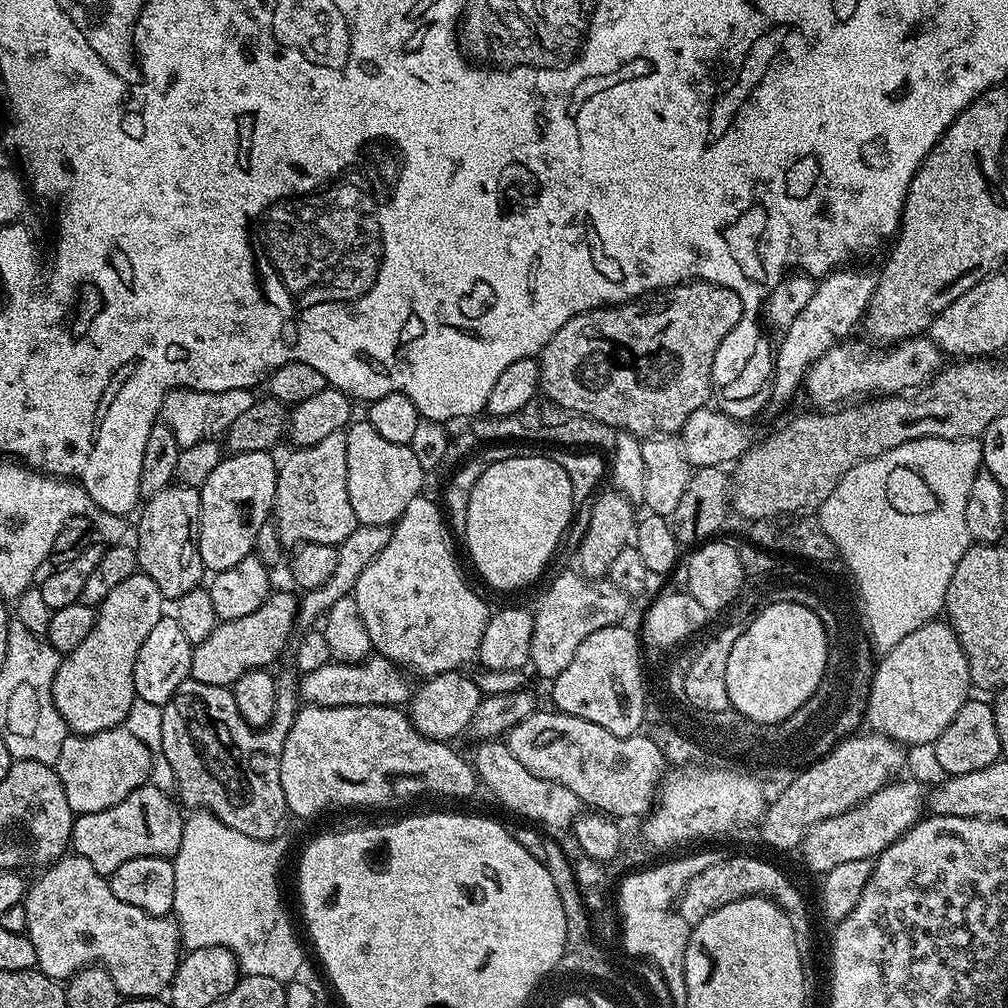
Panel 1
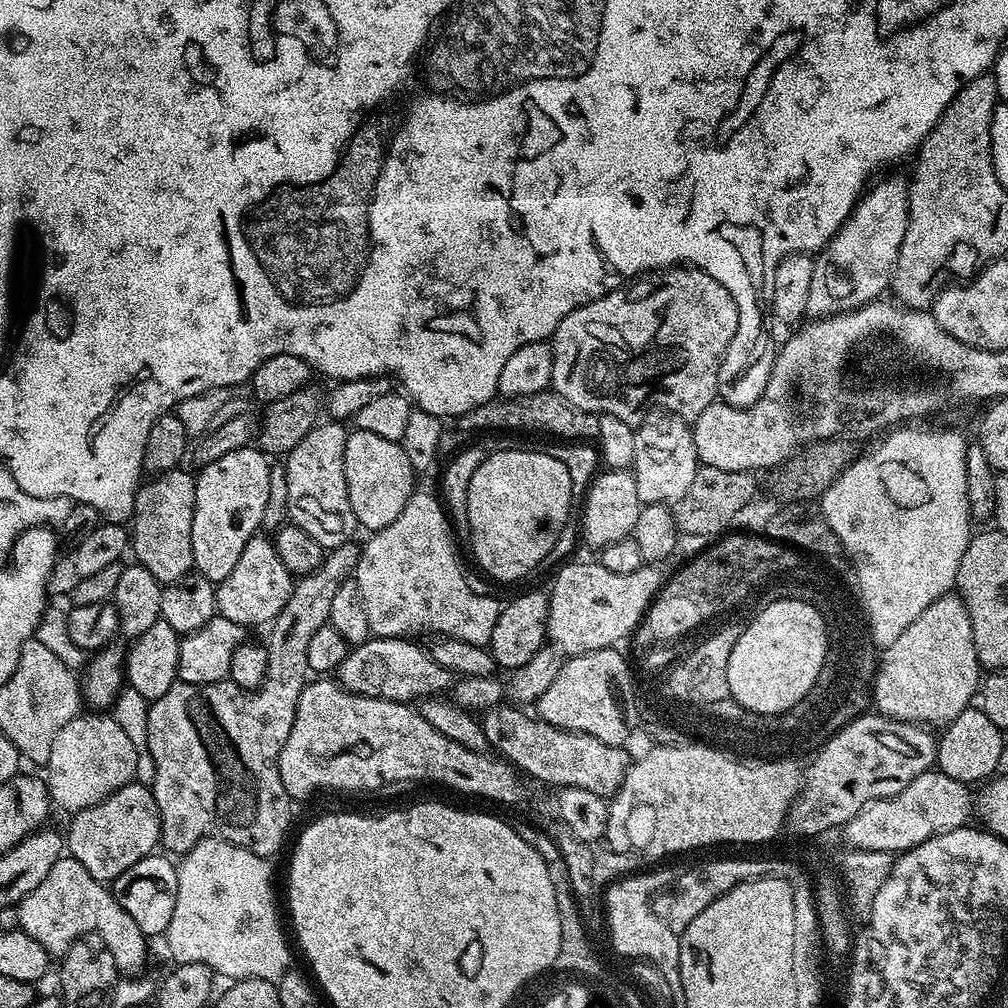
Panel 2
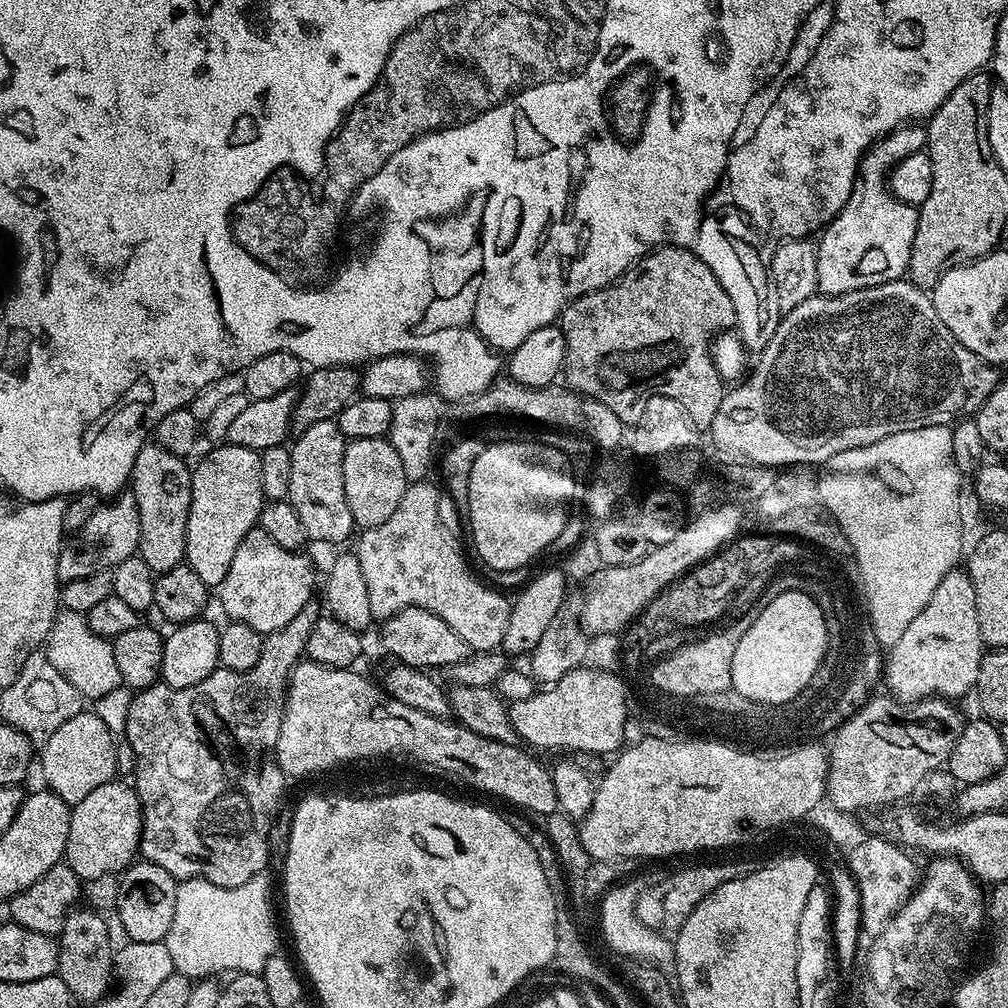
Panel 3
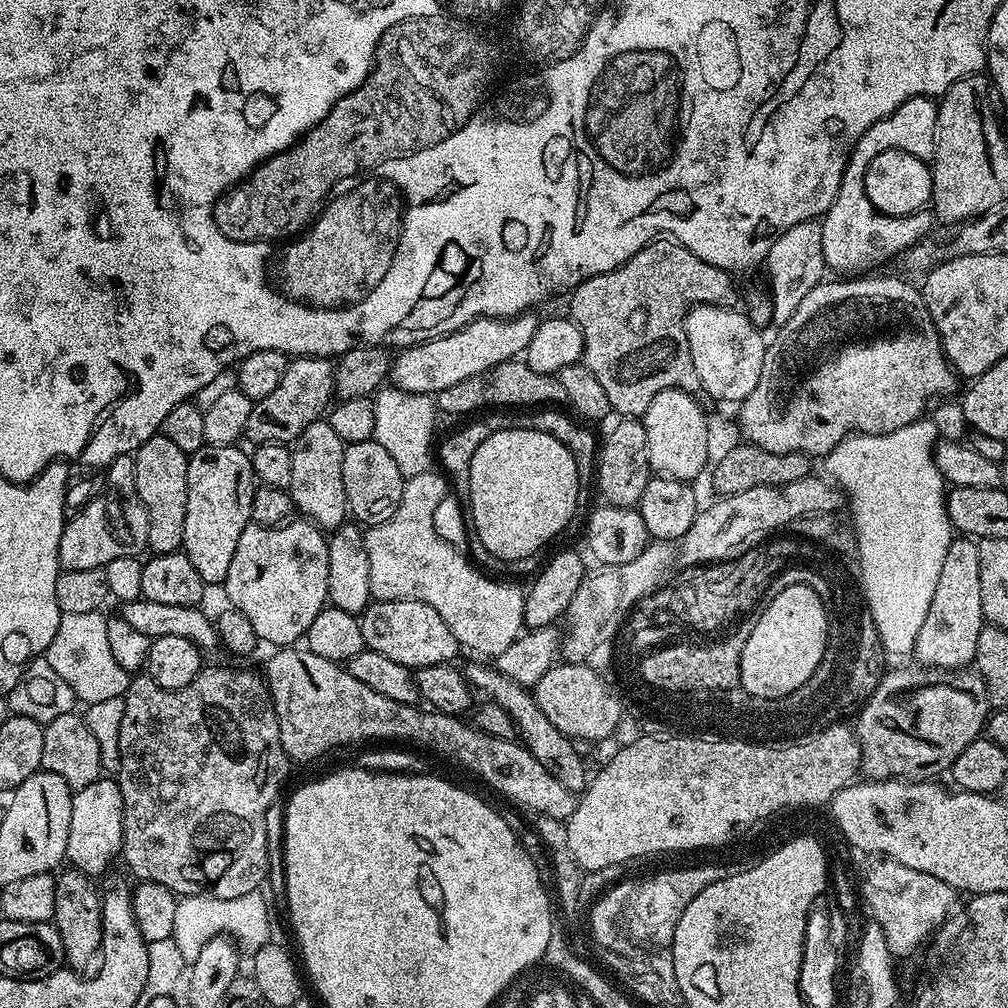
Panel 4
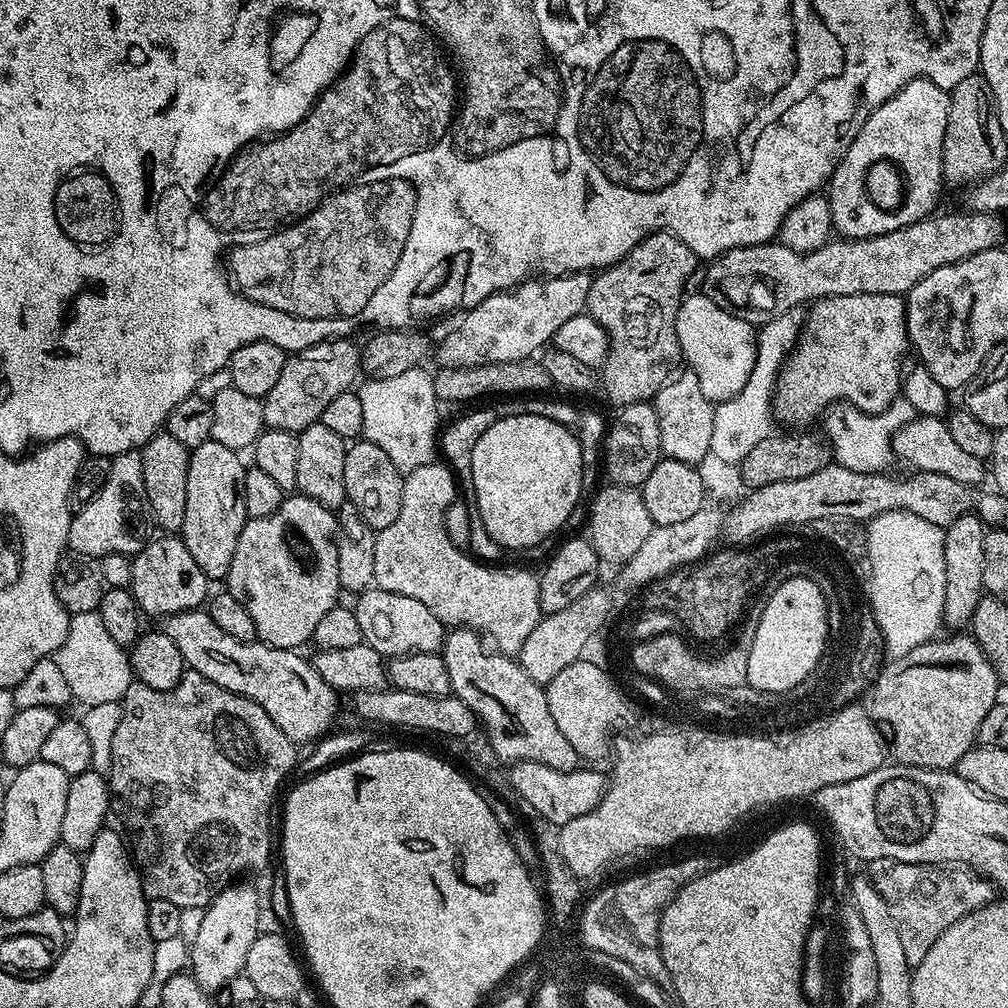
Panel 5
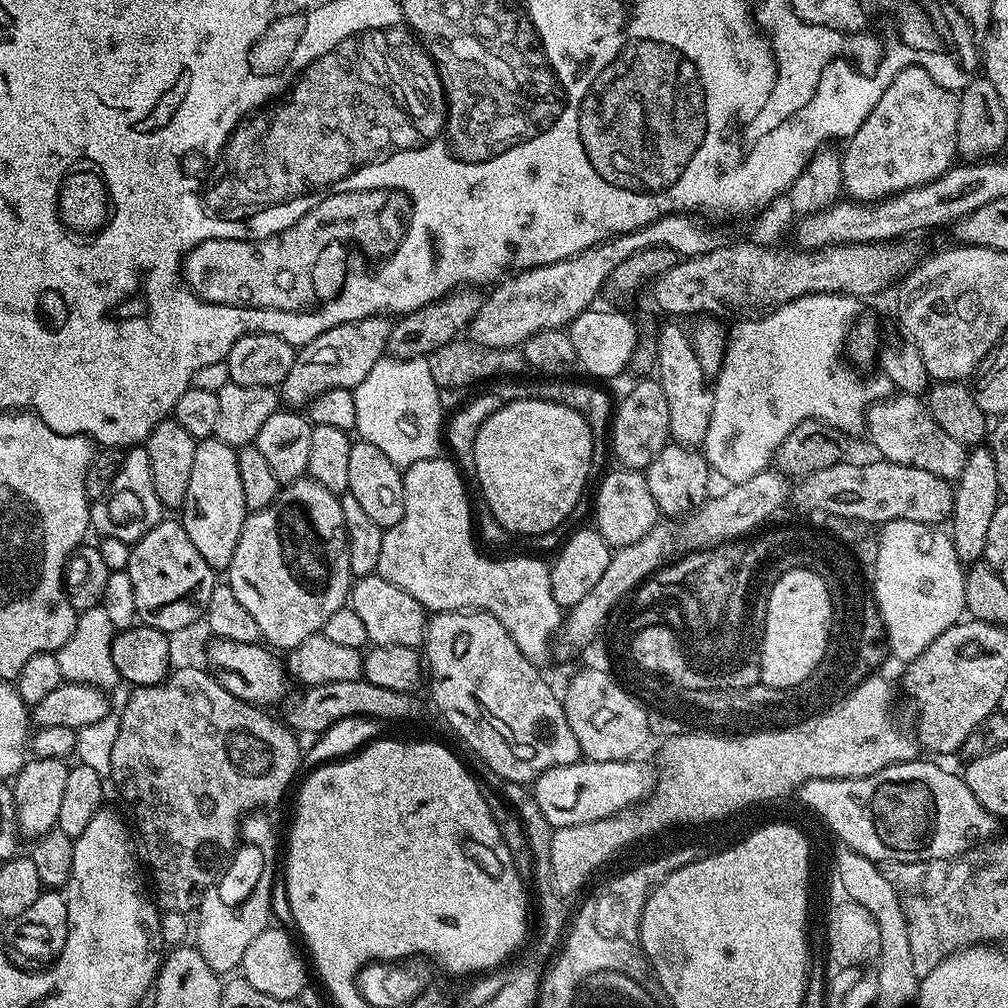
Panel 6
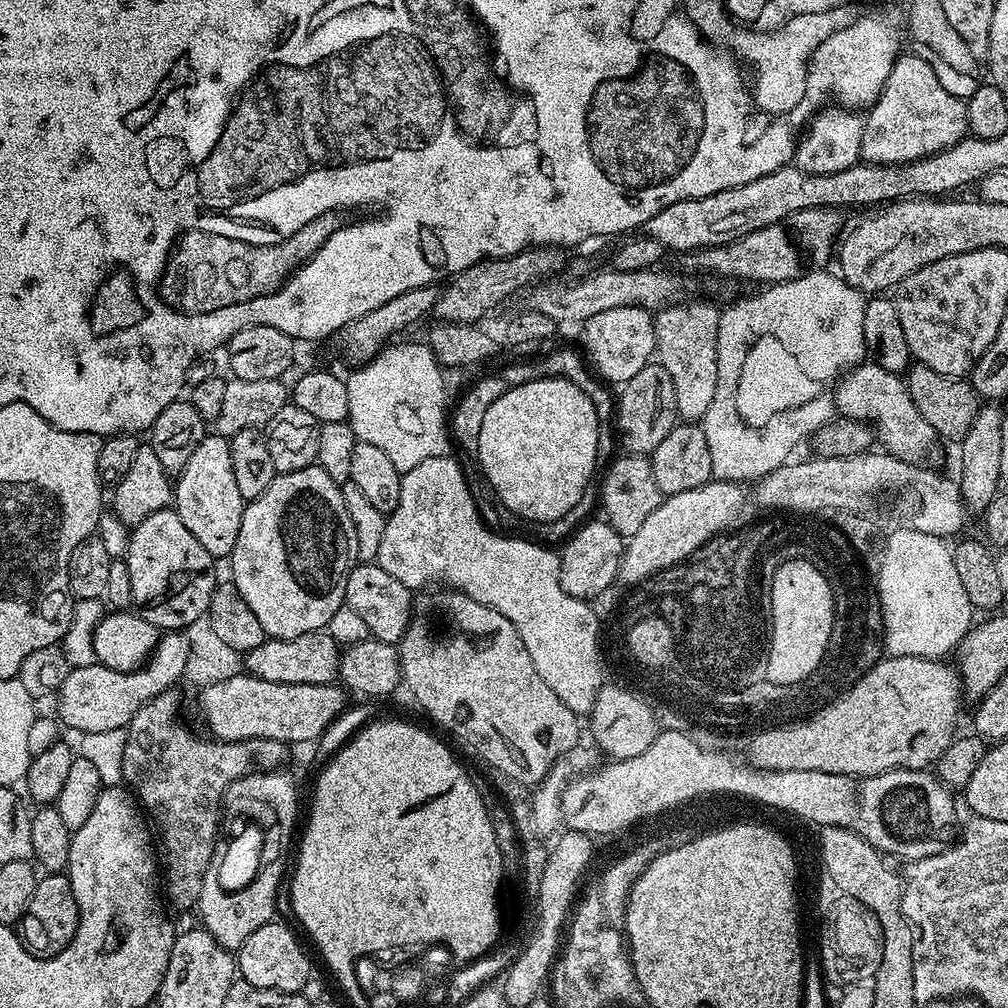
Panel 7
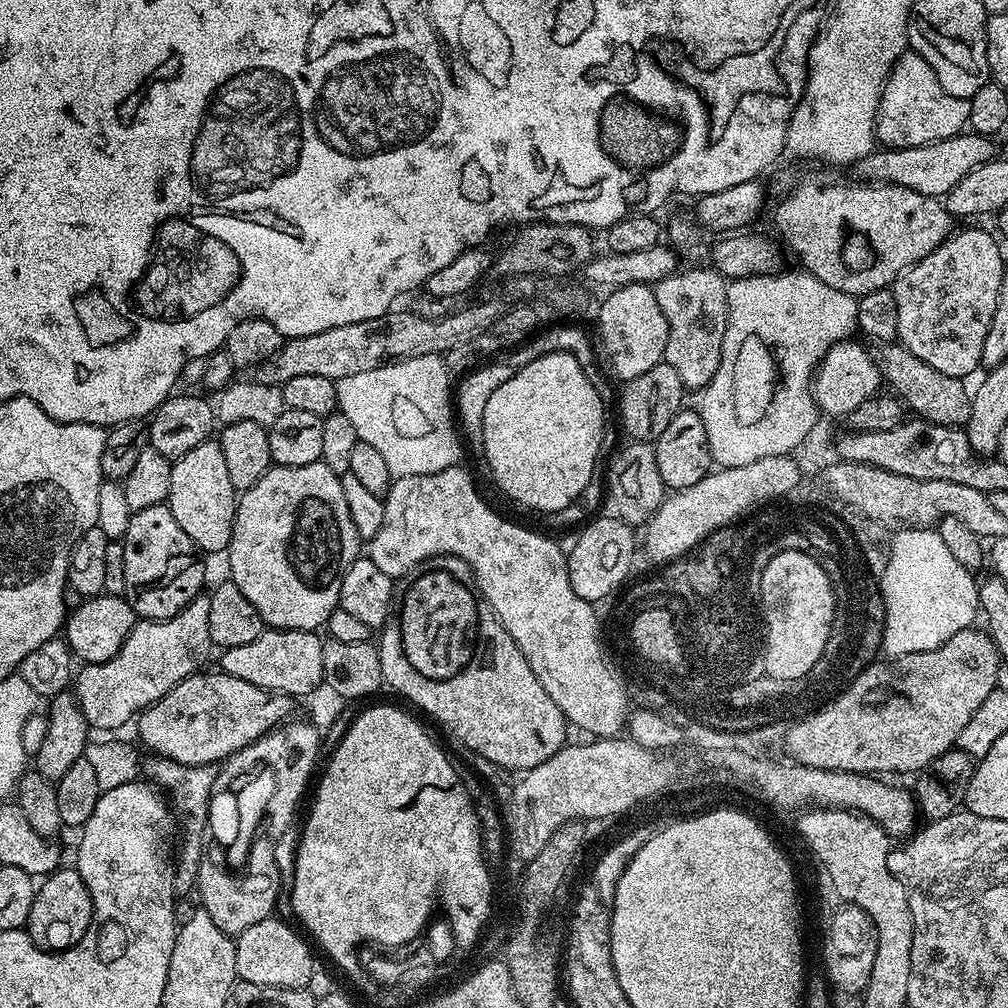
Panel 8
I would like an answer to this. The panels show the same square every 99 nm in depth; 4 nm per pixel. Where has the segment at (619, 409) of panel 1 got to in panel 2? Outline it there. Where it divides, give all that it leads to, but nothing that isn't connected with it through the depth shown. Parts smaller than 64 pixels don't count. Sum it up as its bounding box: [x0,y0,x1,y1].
[550,266,739,425]

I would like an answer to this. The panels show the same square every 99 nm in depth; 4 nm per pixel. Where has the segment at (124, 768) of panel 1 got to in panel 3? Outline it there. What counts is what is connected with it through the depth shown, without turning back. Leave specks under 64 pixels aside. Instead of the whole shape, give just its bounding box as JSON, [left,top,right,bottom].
[38,710,118,806]

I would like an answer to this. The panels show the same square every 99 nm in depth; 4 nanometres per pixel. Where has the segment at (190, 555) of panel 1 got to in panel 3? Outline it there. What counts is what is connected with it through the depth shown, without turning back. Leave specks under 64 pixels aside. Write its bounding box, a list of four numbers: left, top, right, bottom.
[130,442,192,574]

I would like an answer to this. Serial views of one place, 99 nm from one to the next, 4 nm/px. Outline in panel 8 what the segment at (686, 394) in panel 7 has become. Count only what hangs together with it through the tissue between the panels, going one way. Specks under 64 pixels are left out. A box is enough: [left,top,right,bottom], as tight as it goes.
[654,268,728,390]

